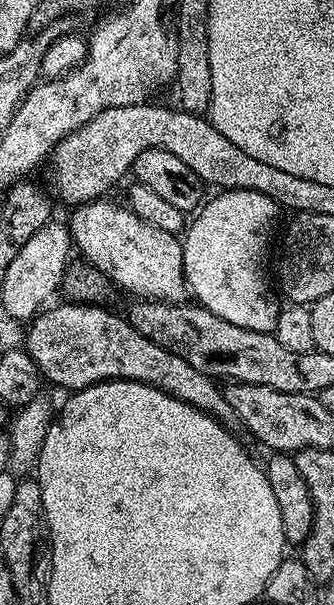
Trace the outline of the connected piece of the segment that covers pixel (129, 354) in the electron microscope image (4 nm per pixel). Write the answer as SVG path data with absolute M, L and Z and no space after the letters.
M101 303L64 304L37 313L28 322L29 334L23 341L23 347L35 359L38 371L48 384L50 381L68 391L76 391L100 381L138 381L210 413L226 427L238 424L231 403L227 403L222 386L214 378L195 371L187 359L179 359L179 355L147 339L147 335L139 335L122 314L120 317L104 309L106 306Z

